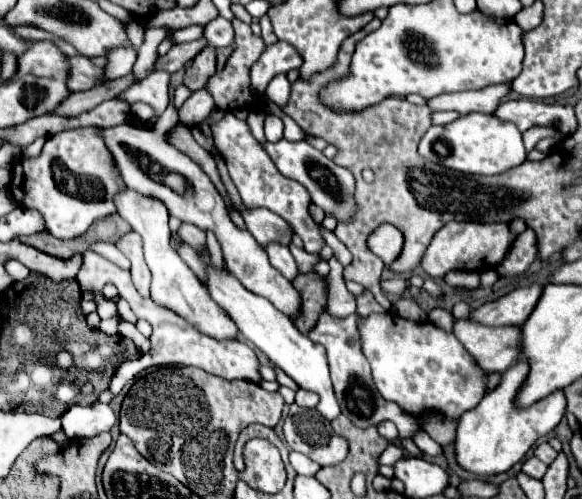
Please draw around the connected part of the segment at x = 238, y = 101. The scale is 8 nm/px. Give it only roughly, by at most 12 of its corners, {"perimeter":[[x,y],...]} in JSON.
{"perimeter":[[233,19],[235,49],[207,81],[221,111],[251,109],[249,67],[265,43]]}

